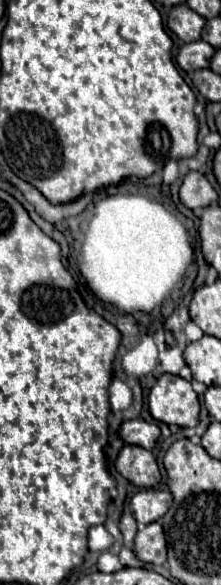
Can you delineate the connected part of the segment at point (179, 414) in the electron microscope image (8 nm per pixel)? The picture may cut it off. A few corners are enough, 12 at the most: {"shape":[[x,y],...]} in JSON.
{"shape":[[162,375],[150,413],[166,425],[196,427],[200,401],[190,381]]}

